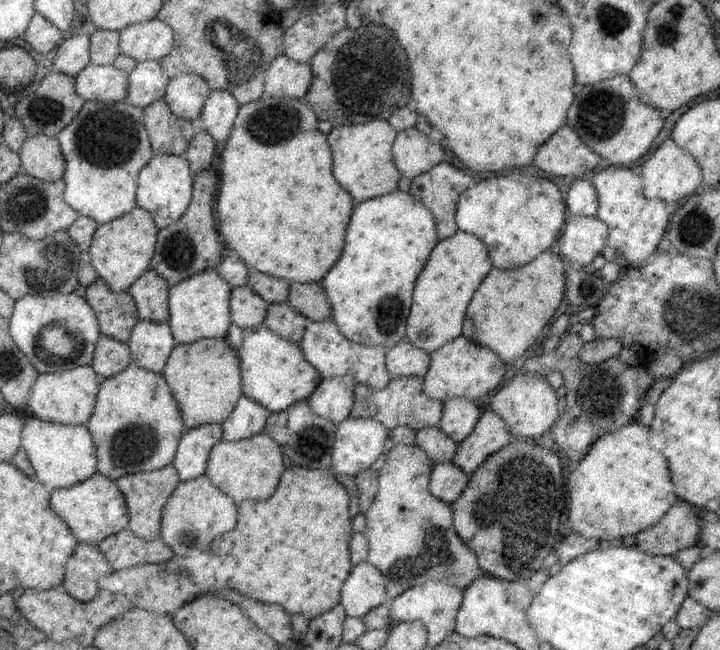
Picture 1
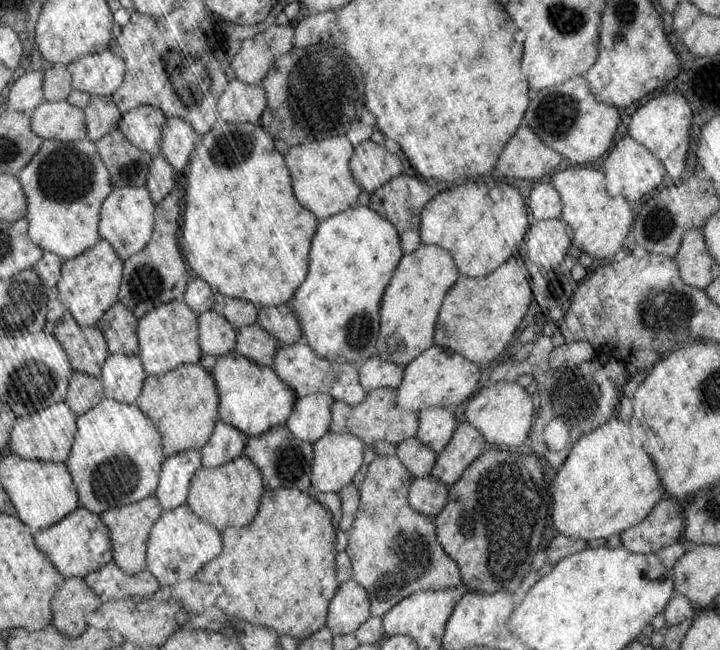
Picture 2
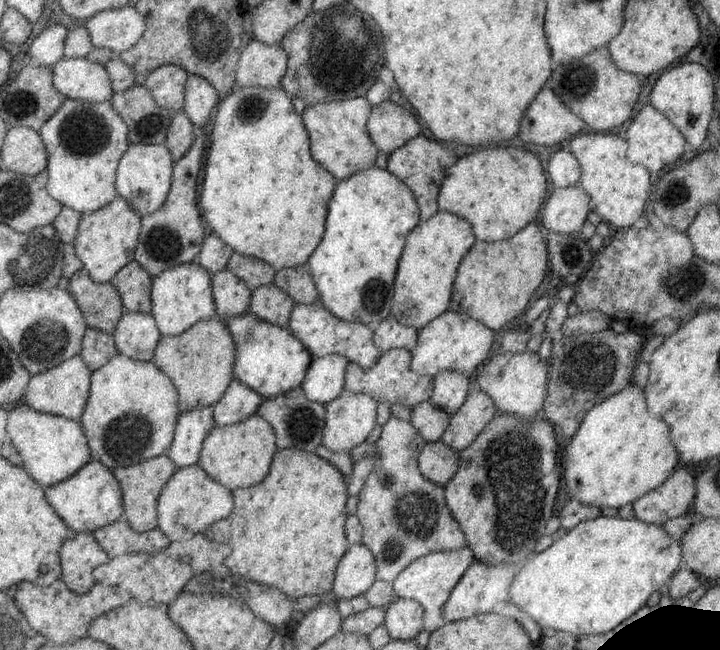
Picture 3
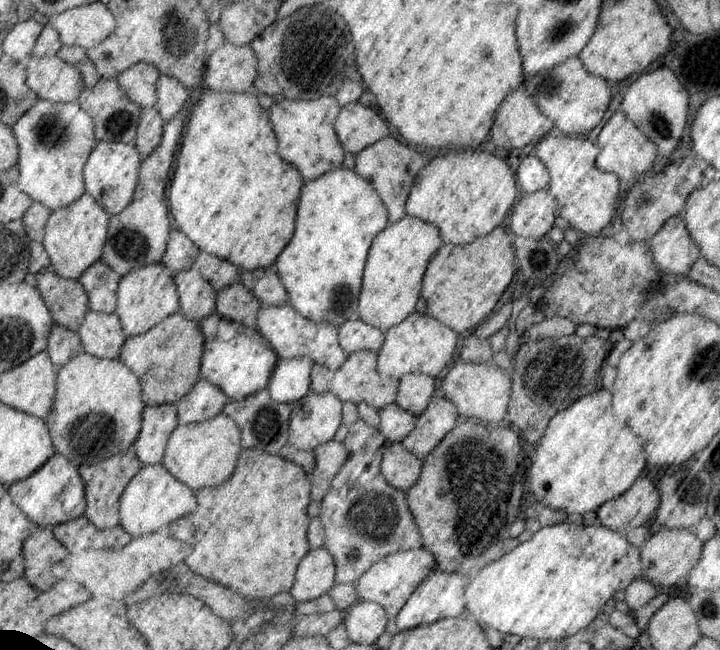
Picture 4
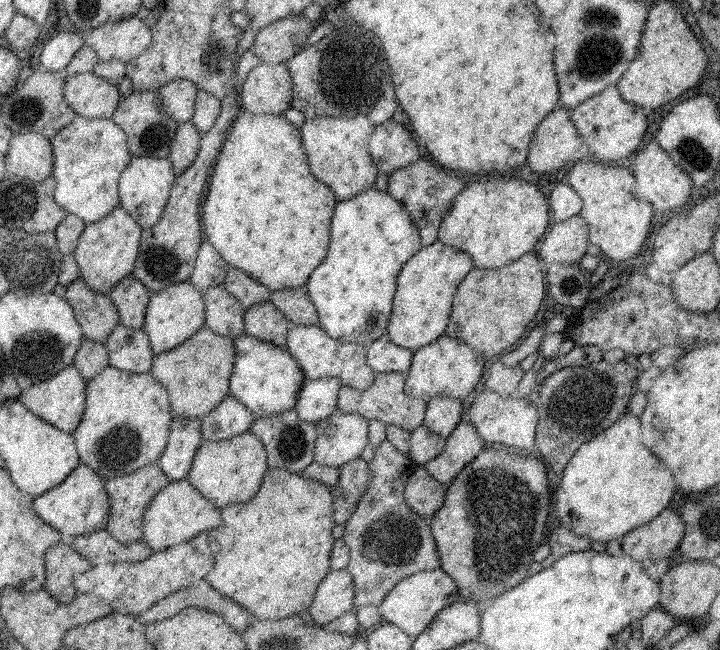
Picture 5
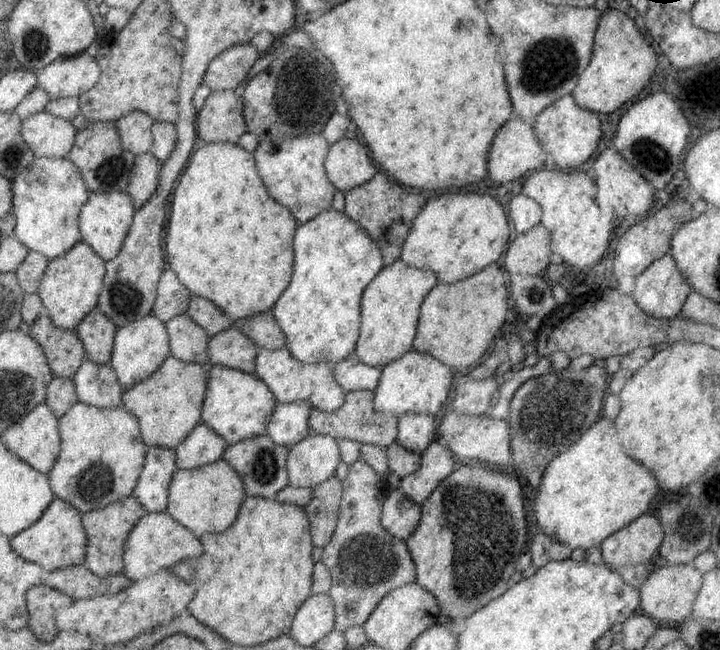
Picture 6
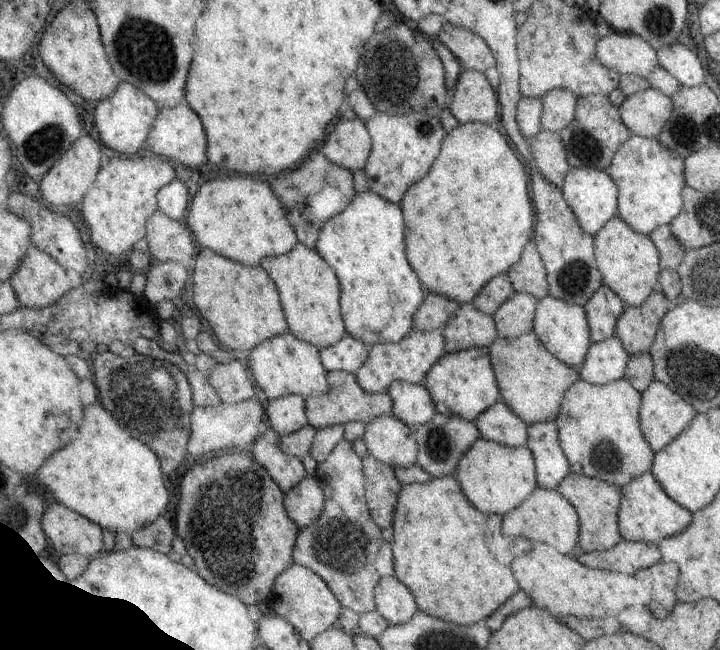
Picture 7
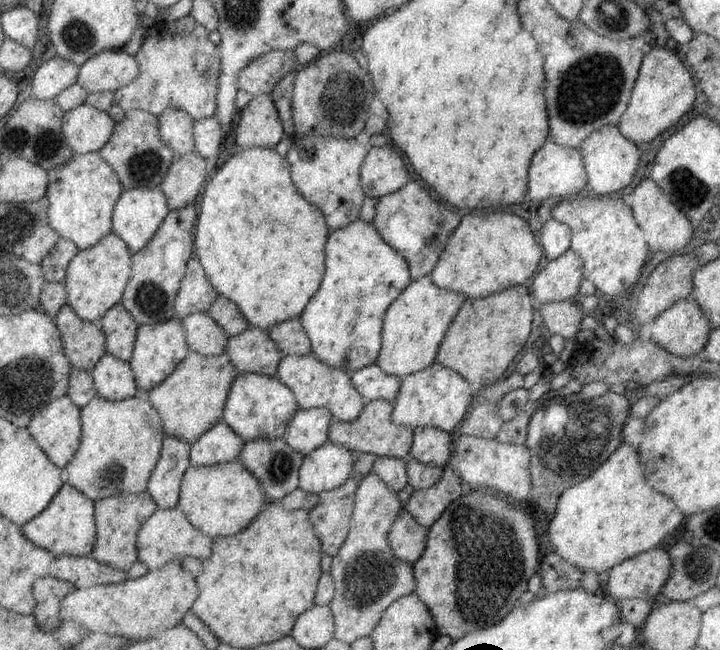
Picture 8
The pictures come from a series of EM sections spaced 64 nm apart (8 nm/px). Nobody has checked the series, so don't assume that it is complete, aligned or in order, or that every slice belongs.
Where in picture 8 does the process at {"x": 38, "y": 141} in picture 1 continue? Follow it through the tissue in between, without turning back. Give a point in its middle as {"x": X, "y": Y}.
{"x": 20, "y": 181}

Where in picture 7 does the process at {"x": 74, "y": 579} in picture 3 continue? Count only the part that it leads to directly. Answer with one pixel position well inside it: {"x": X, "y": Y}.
{"x": 663, "y": 576}

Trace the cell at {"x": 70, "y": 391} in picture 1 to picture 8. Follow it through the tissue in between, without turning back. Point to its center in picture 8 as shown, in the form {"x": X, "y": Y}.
{"x": 57, "y": 429}

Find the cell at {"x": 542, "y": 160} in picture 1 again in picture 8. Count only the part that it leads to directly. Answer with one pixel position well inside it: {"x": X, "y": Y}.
{"x": 555, "y": 170}

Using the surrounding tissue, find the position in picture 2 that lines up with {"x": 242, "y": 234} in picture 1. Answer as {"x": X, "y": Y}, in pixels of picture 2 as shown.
{"x": 206, "y": 260}

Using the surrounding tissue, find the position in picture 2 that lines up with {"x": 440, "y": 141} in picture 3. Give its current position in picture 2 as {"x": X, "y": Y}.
{"x": 421, "y": 177}

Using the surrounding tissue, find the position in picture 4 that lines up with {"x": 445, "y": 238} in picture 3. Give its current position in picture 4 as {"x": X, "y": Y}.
{"x": 411, "y": 241}

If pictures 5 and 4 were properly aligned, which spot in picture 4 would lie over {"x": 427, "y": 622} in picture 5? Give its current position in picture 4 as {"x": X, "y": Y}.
{"x": 408, "y": 599}

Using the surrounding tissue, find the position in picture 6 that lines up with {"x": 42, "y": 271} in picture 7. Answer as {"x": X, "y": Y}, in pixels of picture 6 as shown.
{"x": 657, "y": 283}

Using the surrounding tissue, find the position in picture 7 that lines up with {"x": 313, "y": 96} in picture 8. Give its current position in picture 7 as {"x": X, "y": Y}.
{"x": 420, "y": 70}

